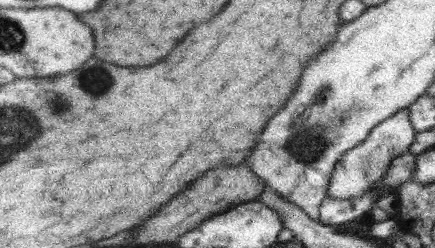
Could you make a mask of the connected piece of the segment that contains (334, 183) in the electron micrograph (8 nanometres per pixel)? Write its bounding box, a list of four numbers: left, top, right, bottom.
[328,108,416,200]

